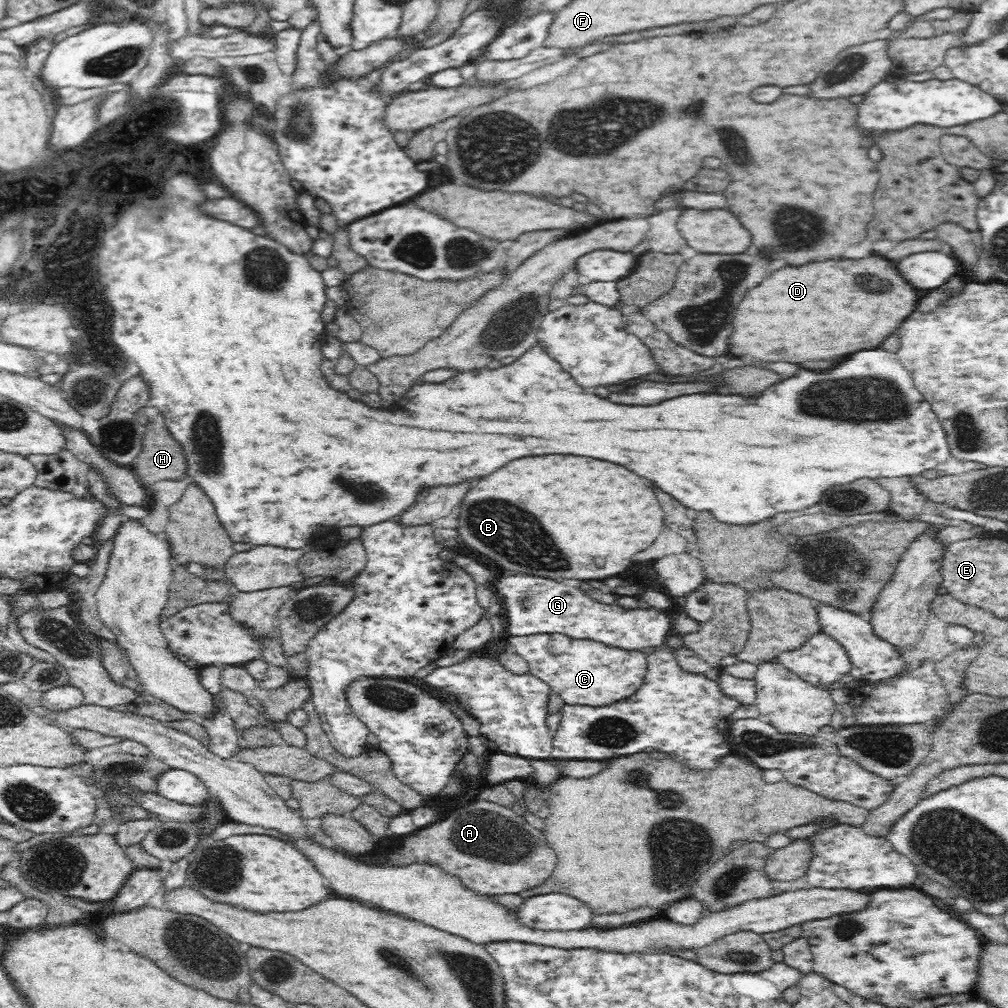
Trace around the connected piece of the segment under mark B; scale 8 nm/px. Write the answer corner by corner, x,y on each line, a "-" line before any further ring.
532,456
532,458
520,458
514,462
508,462
504,468
484,476
482,480
476,482
476,486
466,494
466,497
460,504
459,511
459,533
463,542
470,548
477,550
480,554
494,560
506,570
514,570
523,575
532,575
552,580
565,581
568,583
578,583
578,580
592,580
592,578
606,578
606,576
616,576
622,570
630,566
630,558
648,548
656,536
660,534
662,526
662,510
660,504
650,488
650,482
636,476
634,472
626,470
620,464
608,464
606,460
588,460
586,456

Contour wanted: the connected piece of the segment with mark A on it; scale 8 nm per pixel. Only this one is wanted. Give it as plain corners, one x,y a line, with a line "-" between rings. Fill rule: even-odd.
475,800
468,806
458,807
446,820
417,829
405,838
404,850
416,856
416,860
429,860
439,864
444,870
459,876
468,888
480,894
520,894
523,890
540,886
548,880
556,866
556,854
548,848
544,834
510,807
498,803

